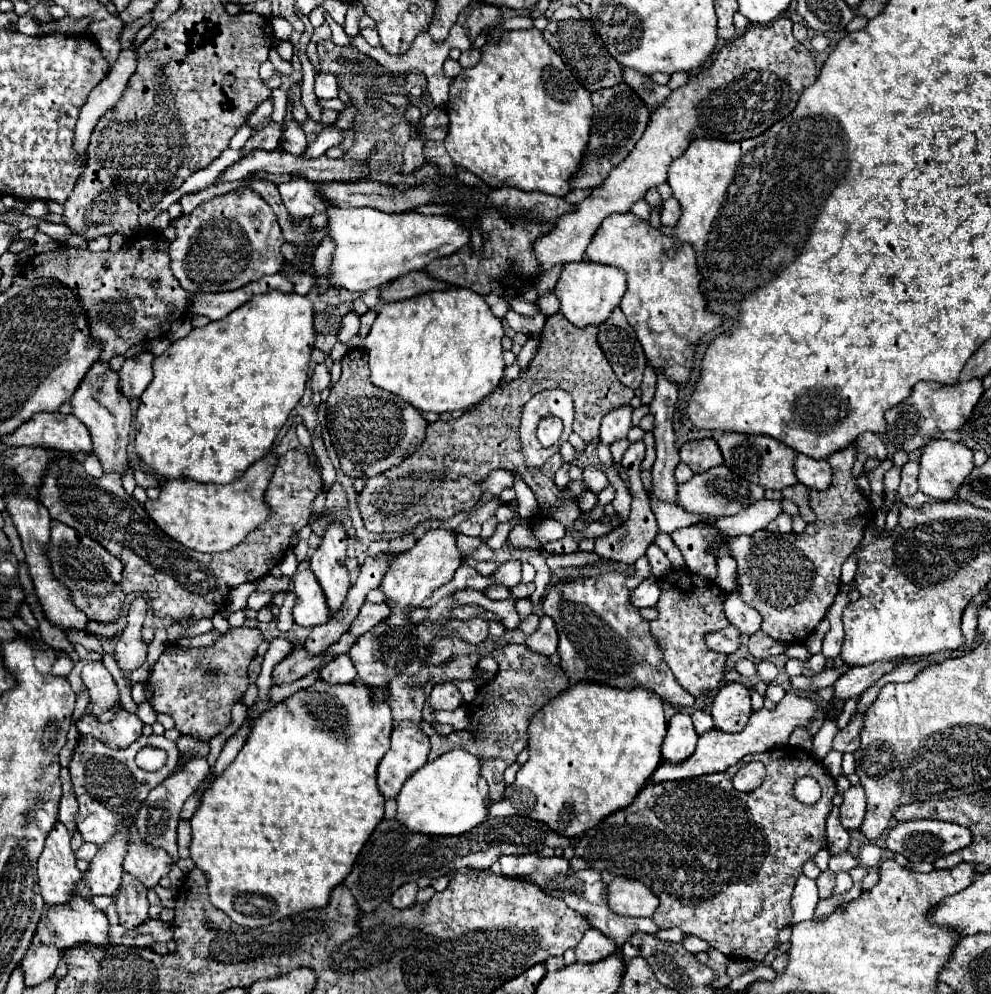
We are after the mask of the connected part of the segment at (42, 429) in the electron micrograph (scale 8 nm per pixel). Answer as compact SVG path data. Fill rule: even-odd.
M37 413L17 431L1 437L1 443L7 447L39 445L71 453L93 453L89 429L75 415L63 413Z

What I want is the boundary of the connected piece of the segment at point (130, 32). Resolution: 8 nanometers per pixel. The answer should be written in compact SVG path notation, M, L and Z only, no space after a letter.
M147 13L147 15L143 15L141 19L137 19L135 23L129 23L129 25L125 25L125 27L123 27L121 37L119 37L119 45L121 45L121 49L131 47L131 43L133 43L133 39L135 39L137 31L139 31L143 25L147 25L147 23L149 23L149 19L151 19L151 15Z

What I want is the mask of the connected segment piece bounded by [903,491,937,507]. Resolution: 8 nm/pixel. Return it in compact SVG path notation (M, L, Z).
M917 491L915 495L911 495L911 497L907 497L907 499L903 499L909 507L921 507L921 505L925 505L925 503L937 503L937 499L933 499L933 497L929 497L929 495L925 495L923 491Z

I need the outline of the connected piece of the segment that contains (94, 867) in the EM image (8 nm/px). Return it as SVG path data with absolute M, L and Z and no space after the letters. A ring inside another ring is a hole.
M131 819L123 821L119 825L117 835L97 851L97 855L89 863L89 869L83 873L83 879L77 883L73 897L93 899L95 895L115 895L117 893L117 885L121 885L121 873L123 873L121 863L123 863L125 849L127 849L125 825L129 821Z

